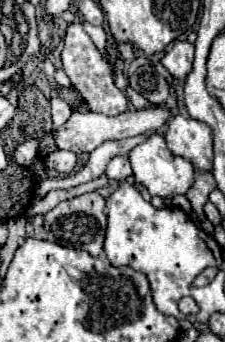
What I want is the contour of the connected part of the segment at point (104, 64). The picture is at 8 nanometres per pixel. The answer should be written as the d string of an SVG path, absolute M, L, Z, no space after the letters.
M72 22L68 26L60 58L62 58L62 66L64 66L66 74L70 76L72 86L76 86L76 90L82 92L82 96L88 102L92 112L102 112L102 114L108 114L108 116L116 116L116 114L126 112L126 108L128 108L126 94L120 88L116 88L108 60L100 54L100 50L90 40L90 36L84 32L80 22Z

